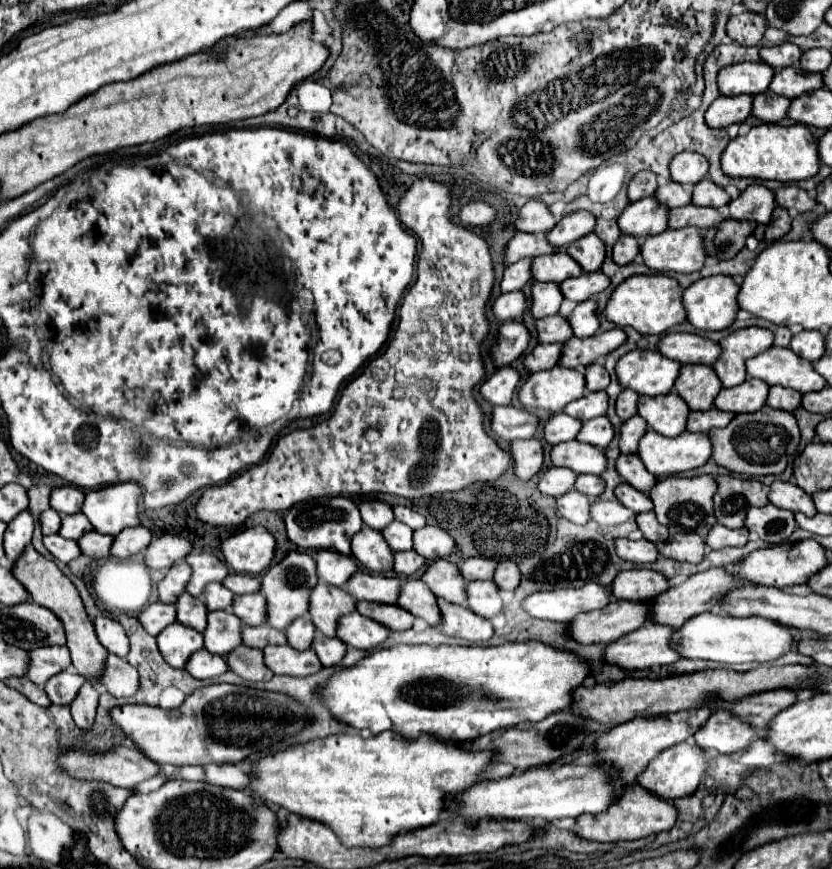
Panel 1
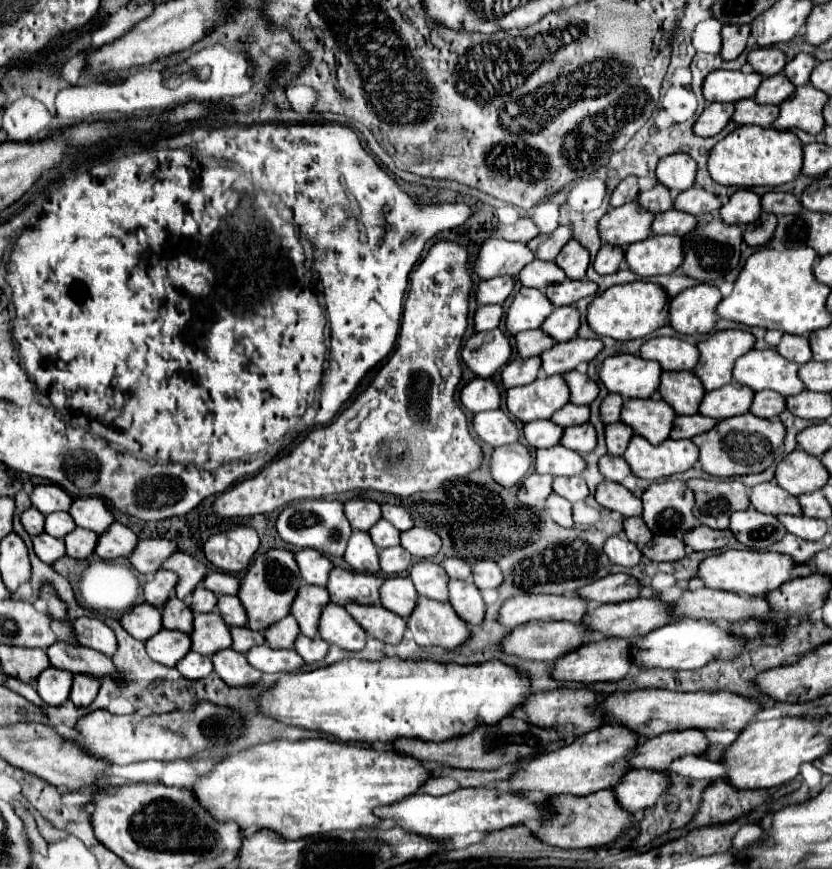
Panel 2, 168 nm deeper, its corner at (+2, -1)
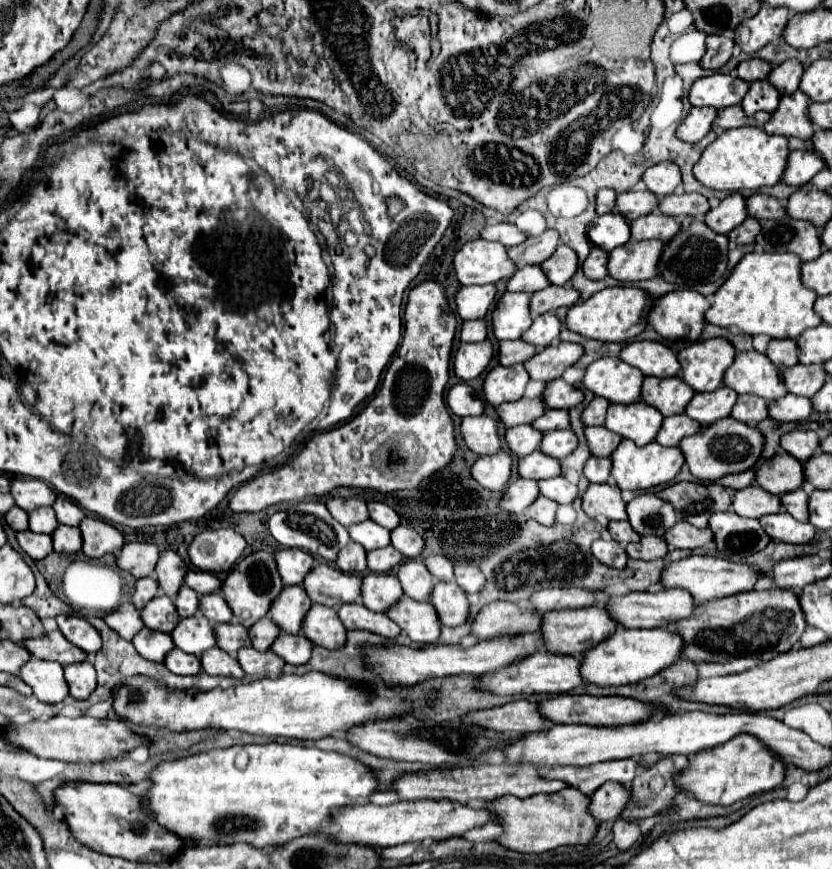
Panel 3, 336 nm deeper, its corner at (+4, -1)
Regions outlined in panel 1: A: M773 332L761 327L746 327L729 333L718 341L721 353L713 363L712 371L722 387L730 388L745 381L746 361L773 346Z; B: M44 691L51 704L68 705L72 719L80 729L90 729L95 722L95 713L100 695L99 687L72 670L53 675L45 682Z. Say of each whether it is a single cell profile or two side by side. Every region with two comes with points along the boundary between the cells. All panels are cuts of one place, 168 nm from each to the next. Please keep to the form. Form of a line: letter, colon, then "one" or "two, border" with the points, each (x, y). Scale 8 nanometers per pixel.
A: one
B: two, border (85, 679), (76, 693), (68, 706)

